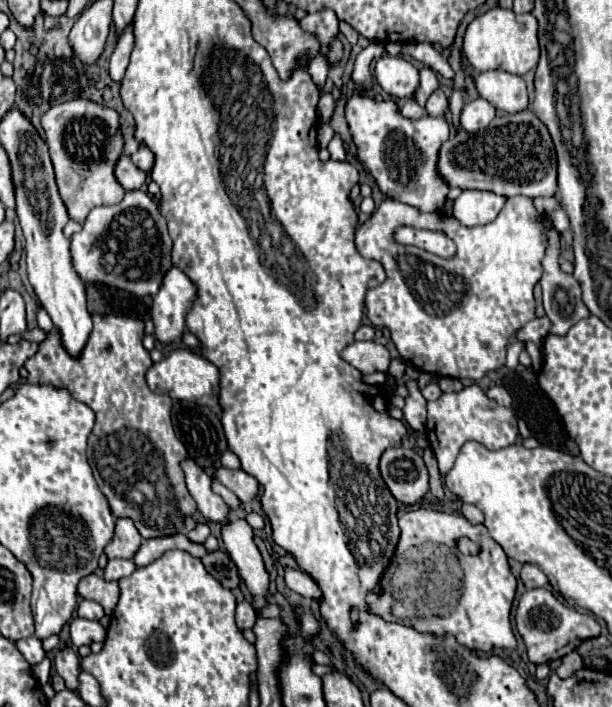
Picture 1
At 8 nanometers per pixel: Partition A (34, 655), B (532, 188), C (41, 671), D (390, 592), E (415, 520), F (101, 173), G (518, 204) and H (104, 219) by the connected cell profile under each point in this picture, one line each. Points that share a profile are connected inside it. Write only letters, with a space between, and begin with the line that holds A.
A
B
C
D E
F
G
H

